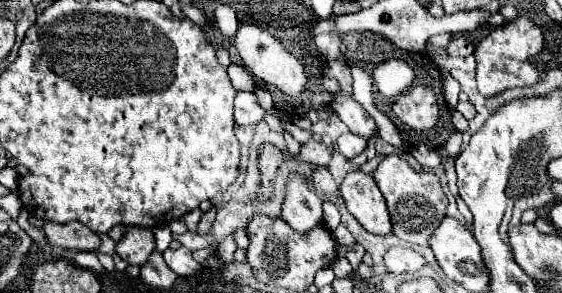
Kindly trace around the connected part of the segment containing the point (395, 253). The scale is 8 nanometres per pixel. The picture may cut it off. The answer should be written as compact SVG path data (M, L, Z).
M394 246L394 248L390 248L384 254L384 264L388 266L390 272L414 274L414 272L418 272L426 264L426 260L416 250L412 250L412 248Z

